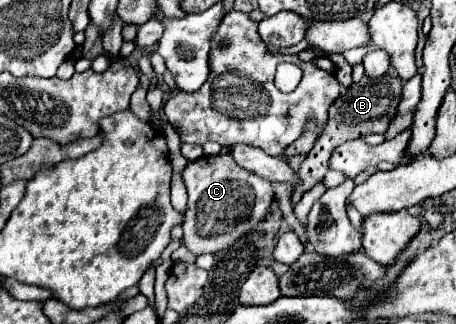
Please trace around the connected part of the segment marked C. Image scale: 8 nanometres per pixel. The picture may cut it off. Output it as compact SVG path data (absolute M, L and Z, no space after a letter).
M231 153L211 157L203 155L201 159L187 163L181 179L189 193L187 215L183 223L183 245L195 255L217 253L249 235L251 229L265 221L265 215L275 201L273 185L239 167Z

